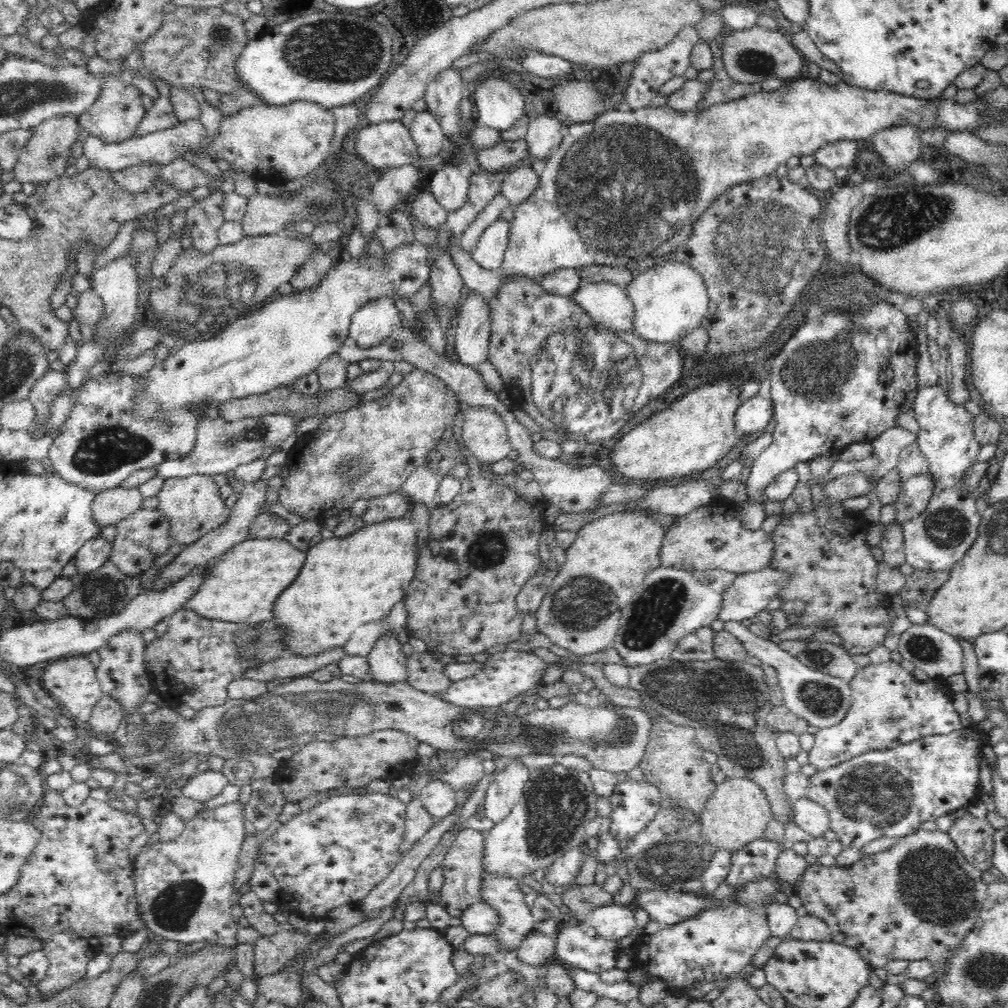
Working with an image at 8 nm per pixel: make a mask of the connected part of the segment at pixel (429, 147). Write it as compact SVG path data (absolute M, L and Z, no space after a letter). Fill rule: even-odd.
M417 112L410 126L410 135L417 146L420 158L429 158L447 148L447 139L440 122L430 112Z

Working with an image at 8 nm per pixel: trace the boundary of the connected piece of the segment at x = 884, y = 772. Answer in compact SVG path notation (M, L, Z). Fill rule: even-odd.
M976 727L960 728L950 734L924 736L892 750L865 752L810 776L808 790L802 797L825 808L831 819L829 828L834 831L844 849L860 849L864 844L883 836L904 837L920 829L926 820L934 822L944 814L980 802L980 762L985 745L982 740L984 737Z

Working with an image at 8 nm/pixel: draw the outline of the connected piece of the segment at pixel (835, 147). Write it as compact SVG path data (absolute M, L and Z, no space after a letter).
M848 139L828 143L813 152L818 164L833 171L840 167L850 169L856 160L856 154L858 154L858 144Z

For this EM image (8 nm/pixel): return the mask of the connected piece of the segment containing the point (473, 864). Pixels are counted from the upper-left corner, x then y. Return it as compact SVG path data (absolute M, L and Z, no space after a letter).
M470 827L463 828L456 834L450 850L441 862L443 871L443 885L440 890L439 904L452 918L461 918L472 904L482 901L480 897L481 876L483 868L483 844L484 832L474 830Z

